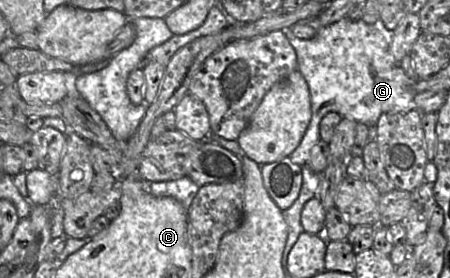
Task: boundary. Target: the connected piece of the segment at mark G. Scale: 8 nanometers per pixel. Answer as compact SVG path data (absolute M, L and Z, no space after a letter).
M345 17L332 25L318 27L316 36L309 40L294 37L289 29L282 31L285 32L296 52L298 70L308 84L311 102L309 126L300 144L289 156L293 163L299 166L307 164L311 149L320 139L320 122L329 112L336 112L342 118L348 118L357 123L375 126L384 113L407 113L417 108L414 101L416 93L413 89L416 80L409 78L396 62L390 51L389 34L379 25L369 25L362 19L352 21Z

